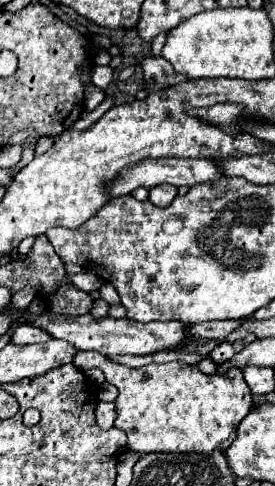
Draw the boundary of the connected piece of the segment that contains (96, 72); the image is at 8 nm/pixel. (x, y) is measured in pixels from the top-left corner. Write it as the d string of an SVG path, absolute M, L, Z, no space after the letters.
M94 67L92 69L92 83L98 87L98 89L106 89L110 83L112 83L112 79L114 79L114 71L112 71L112 67Z

